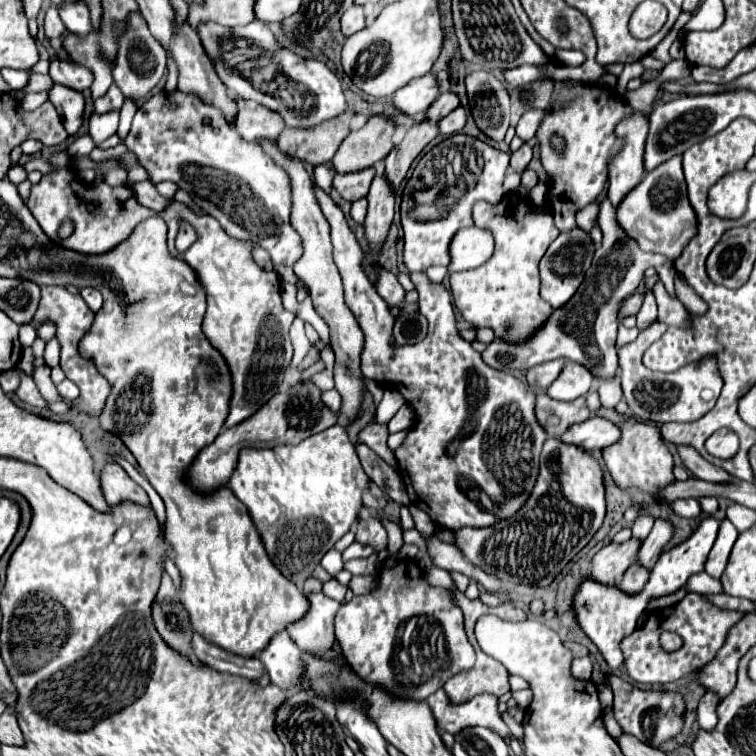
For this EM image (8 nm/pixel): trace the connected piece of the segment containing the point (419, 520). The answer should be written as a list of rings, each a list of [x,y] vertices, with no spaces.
[[[409,504],[409,510],[411,510],[411,516],[413,516],[413,520],[415,520],[415,528],[417,528],[421,534],[425,534],[425,536],[435,534],[435,524],[433,524],[431,518],[427,516],[427,512],[419,510],[419,508],[413,506],[413,504]]]

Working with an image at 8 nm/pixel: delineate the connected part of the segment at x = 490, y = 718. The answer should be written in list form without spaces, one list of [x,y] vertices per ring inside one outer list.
[[[441,688],[431,694],[427,702],[437,720],[439,730],[449,730],[450,734],[455,735],[469,726],[487,726],[499,732],[503,738],[509,736],[509,728],[505,726],[497,710],[499,698],[495,698],[493,694],[477,694],[475,698],[455,706],[451,700],[447,700],[445,690]]]

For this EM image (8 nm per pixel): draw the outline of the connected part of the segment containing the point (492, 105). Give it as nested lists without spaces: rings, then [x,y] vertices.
[[[473,72],[465,78],[469,108],[477,128],[495,142],[505,138],[509,128],[509,92],[489,72]]]

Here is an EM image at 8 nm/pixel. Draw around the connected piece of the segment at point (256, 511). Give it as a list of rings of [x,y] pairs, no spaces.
[[[335,424],[295,446],[271,450],[243,448],[229,480],[235,496],[247,506],[267,554],[285,578],[301,586],[321,562],[323,554],[351,528],[361,508],[363,488],[369,484],[359,456],[343,426]]]

